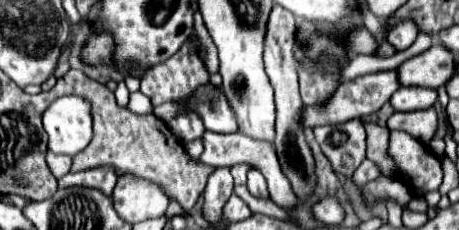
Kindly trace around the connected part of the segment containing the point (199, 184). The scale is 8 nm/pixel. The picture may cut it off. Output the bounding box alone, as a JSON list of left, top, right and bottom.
[49,71,213,211]

